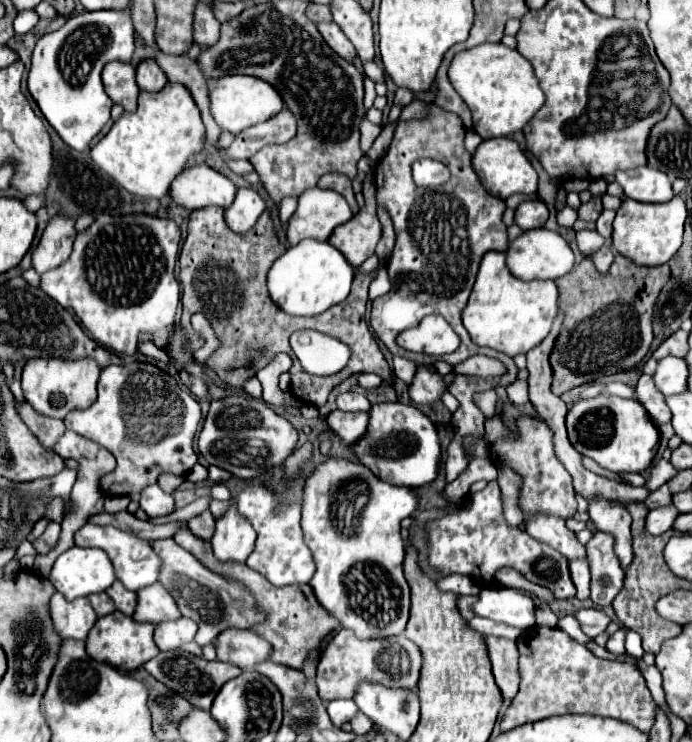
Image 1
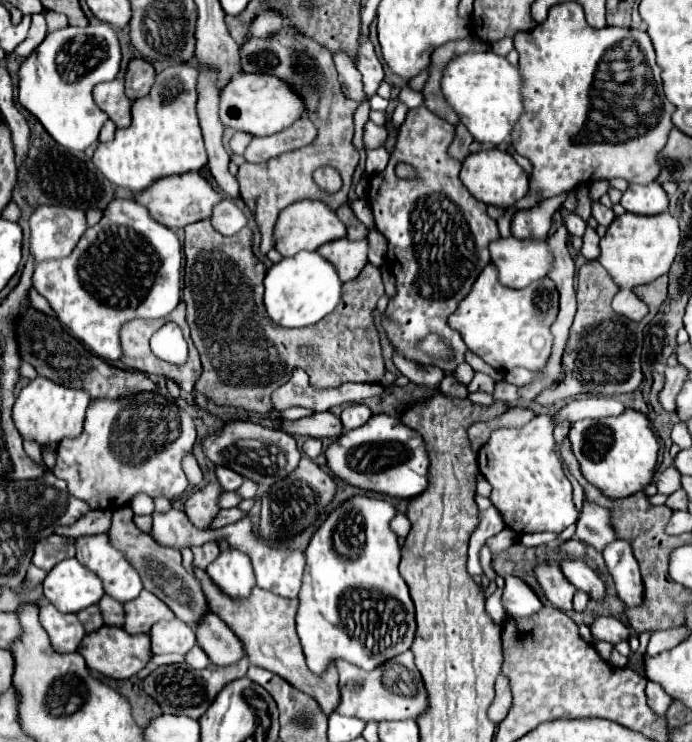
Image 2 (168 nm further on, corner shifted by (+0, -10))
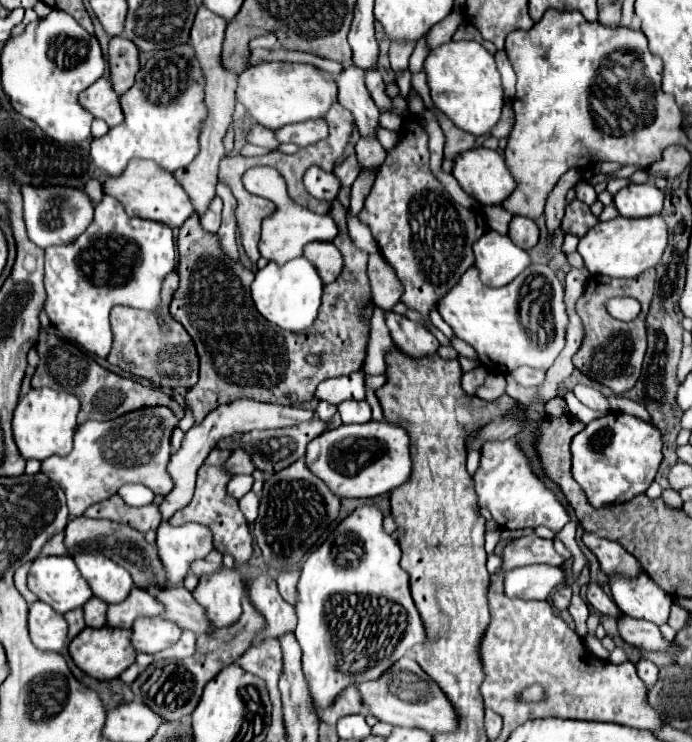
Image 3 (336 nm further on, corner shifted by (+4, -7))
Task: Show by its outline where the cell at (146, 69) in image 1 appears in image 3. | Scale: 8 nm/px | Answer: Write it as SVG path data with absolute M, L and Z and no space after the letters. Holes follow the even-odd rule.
M122 36L110 40L110 80L116 94L124 94L132 88L136 72L140 70L140 52L132 40Z

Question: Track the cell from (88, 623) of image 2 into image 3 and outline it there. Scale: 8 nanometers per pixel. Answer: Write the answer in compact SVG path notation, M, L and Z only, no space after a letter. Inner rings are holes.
M78 608L78 610L72 610L72 612L66 612L66 614L64 614L64 618L66 618L68 626L70 626L70 638L74 638L76 634L80 634L80 632L82 632L82 628L86 626L82 608Z

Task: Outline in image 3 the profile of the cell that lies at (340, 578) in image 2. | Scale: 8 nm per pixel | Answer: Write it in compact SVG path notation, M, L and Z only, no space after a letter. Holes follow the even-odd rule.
M358 506L302 564L296 600L298 626L294 634L302 648L302 670L312 692L314 708L330 706L338 692L354 682L376 680L390 664L426 638L422 620L410 596L408 574L400 568L400 546L384 532L382 520L384 516L378 506Z

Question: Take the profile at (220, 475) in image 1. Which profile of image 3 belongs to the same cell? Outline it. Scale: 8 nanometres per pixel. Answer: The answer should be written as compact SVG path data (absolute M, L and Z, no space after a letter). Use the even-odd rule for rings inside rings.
M234 450L232 456L226 460L224 468L236 476L236 474L252 474L254 472L254 466L250 464L250 456L246 456L246 452L242 450Z

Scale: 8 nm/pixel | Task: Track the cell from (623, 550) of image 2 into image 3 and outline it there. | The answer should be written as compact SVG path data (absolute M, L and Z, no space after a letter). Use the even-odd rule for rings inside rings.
M616 572L610 576L610 590L618 608L630 618L648 620L658 626L666 624L672 596L666 596L646 572L638 572L636 576Z

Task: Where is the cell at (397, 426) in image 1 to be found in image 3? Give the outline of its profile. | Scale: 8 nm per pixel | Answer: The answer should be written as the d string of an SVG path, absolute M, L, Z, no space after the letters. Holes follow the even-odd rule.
M370 420L366 424L338 426L322 432L308 444L306 464L314 476L324 480L340 498L374 498L410 480L410 438L408 432L386 420Z

